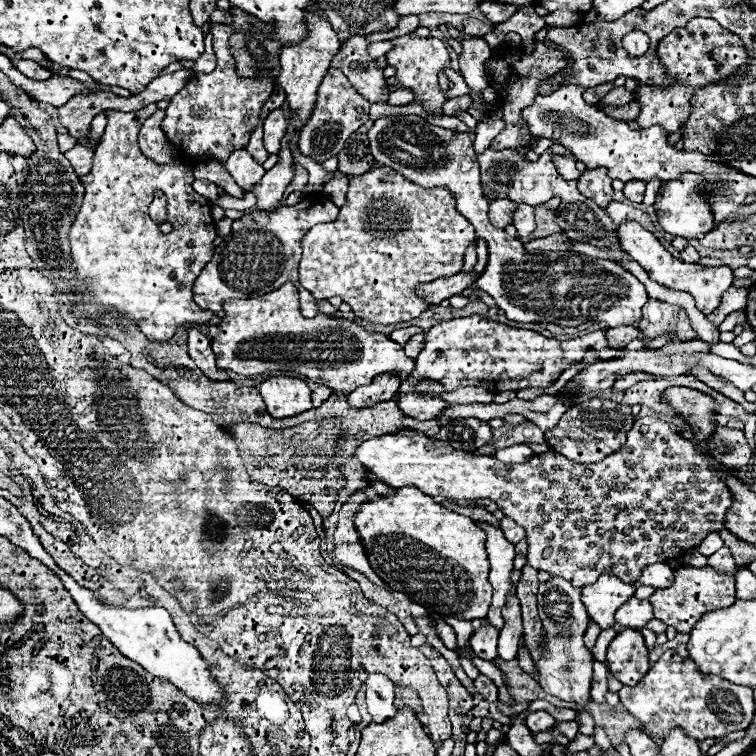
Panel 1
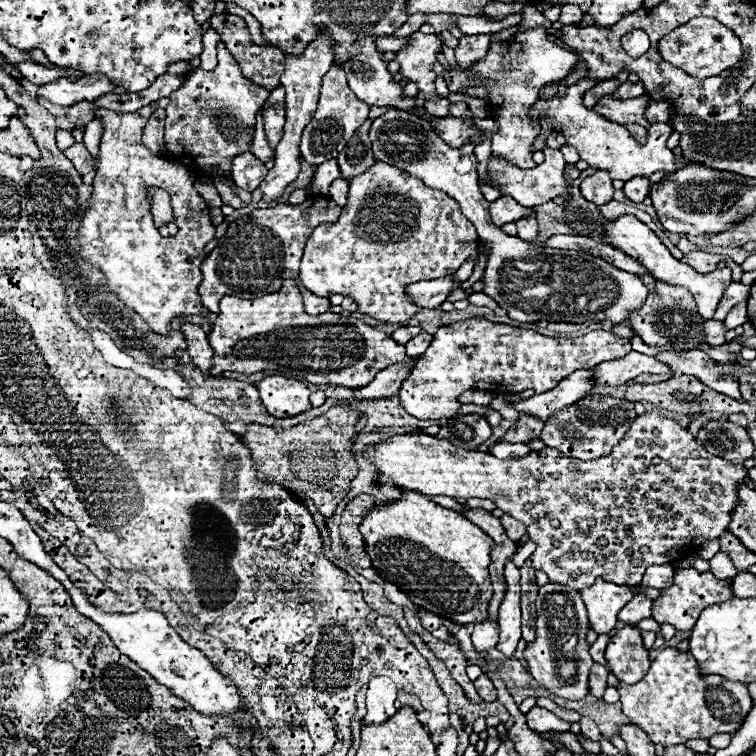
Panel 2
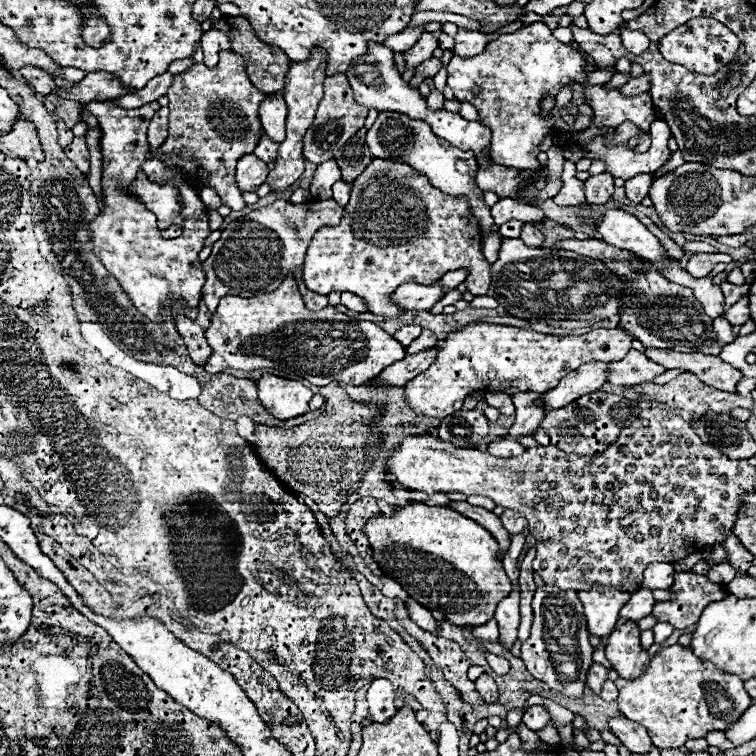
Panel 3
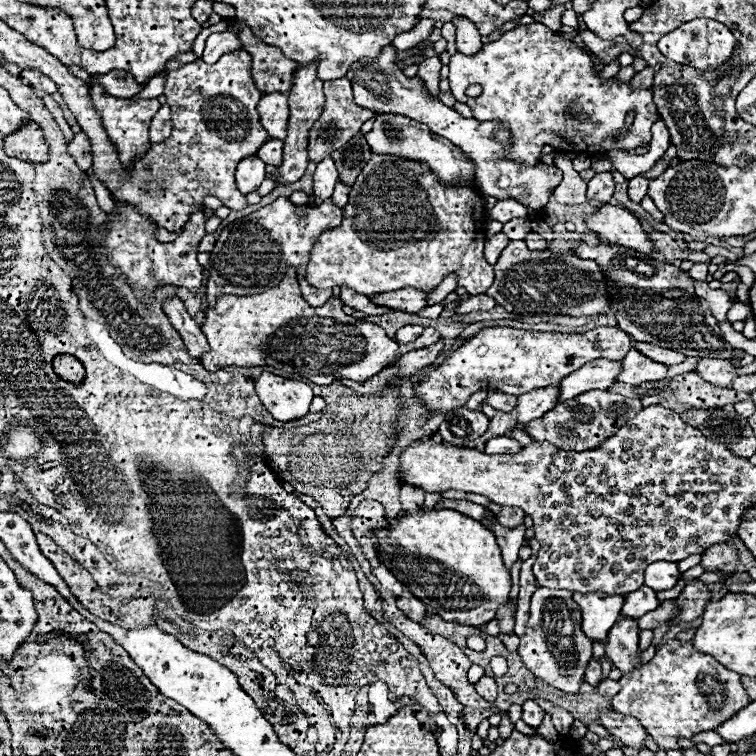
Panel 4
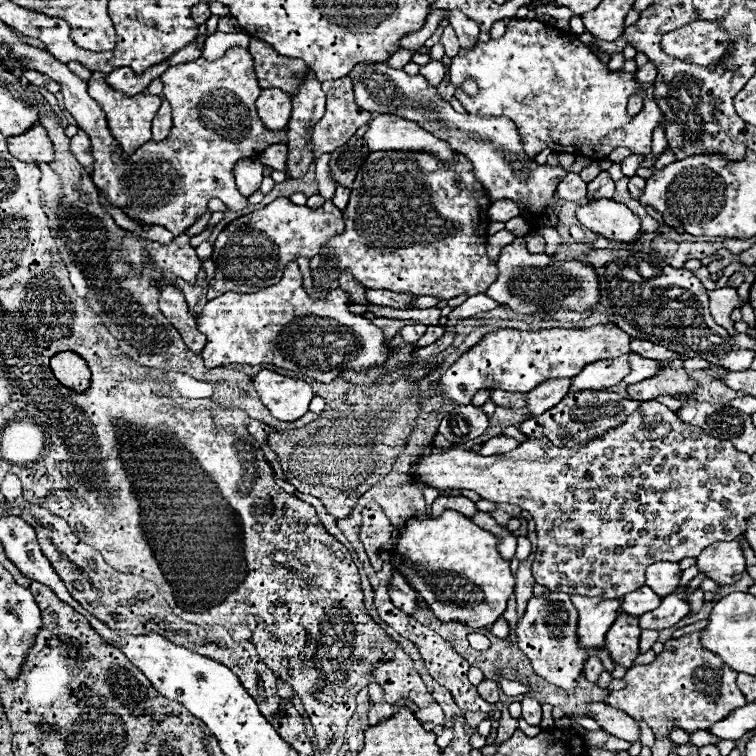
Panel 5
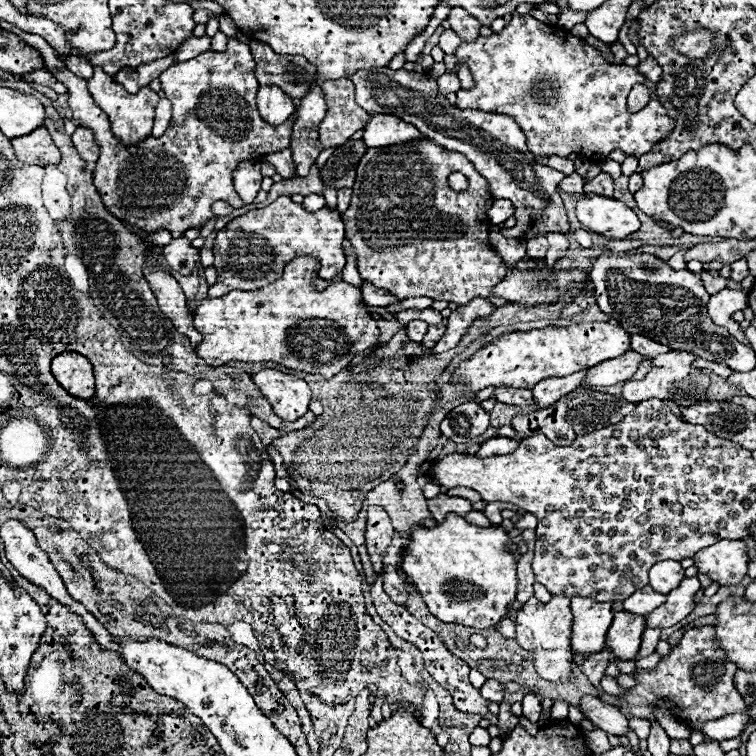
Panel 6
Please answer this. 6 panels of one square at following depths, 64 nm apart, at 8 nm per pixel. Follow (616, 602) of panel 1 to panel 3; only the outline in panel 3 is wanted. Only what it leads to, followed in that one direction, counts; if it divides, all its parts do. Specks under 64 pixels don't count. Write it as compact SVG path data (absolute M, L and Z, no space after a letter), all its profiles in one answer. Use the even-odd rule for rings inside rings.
M596 584L590 590L578 592L578 598L584 604L584 614L590 634L602 638L616 628L618 612L628 602L630 592Z

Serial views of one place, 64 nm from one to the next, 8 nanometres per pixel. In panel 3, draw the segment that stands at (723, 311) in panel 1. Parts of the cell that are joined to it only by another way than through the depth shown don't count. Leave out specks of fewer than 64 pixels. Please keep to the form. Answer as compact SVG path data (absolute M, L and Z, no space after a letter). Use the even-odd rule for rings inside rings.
M722 282L720 288L722 288L724 298L726 298L726 300L724 300L724 312L726 312L732 304L736 304L740 298L748 296L748 284L736 286L736 284L730 284L730 282Z

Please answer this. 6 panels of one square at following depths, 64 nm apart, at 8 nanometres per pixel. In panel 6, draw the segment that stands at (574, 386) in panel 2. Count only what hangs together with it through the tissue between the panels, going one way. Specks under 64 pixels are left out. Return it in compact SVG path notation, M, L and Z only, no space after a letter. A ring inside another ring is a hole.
M628 350L628 354L622 354L620 358L612 358L612 362L600 362L600 366L592 366L588 368L588 376L584 376L584 388L614 386L618 382L626 382L636 374L636 366L644 358L646 356Z

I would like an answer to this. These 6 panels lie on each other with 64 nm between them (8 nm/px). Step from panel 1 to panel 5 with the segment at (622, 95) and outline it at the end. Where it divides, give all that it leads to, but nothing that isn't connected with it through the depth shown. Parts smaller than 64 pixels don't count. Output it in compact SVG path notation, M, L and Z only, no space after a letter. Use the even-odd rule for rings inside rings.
M652 62L640 66L640 68L636 70L634 78L636 78L636 82L648 82L648 84L652 84L652 82L656 80L656 66L654 66Z

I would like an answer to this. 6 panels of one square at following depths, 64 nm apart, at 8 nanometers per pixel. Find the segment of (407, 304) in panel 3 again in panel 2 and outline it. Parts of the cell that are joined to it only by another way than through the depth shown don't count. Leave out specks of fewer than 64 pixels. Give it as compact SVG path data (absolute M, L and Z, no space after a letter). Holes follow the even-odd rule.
M444 276L436 280L426 280L426 282L414 282L406 288L406 294L420 308L438 308L448 298L448 294L460 286L462 282L456 282L454 278Z

